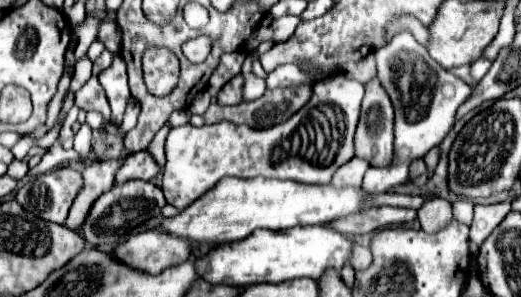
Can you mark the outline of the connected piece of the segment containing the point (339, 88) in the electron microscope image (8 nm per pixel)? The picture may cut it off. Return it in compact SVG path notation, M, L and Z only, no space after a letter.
M344 75L330 77L328 81L318 81L314 85L310 101L294 113L294 117L282 125L276 125L274 129L250 129L248 125L234 125L230 121L194 127L194 125L182 125L174 127L166 139L166 167L164 167L164 183L162 191L170 205L176 209L186 209L186 205L192 205L196 199L206 195L222 177L240 177L240 179L252 179L252 177L268 177L268 179L292 179L298 183L314 183L324 185L330 183L334 171L348 163L354 157L354 131L360 117L360 105L364 99L366 87L360 81L348 79Z

